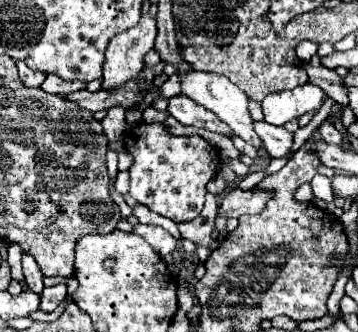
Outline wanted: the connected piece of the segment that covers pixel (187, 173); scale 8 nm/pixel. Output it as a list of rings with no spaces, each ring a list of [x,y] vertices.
[[[140,122],[136,126],[130,128],[130,132],[126,134],[124,140],[124,148],[130,152],[130,156],[134,158],[132,166],[130,166],[130,196],[138,202],[148,206],[152,212],[172,218],[174,222],[188,222],[194,220],[202,206],[204,206],[204,196],[206,196],[206,184],[218,174],[218,166],[222,164],[220,154],[214,146],[210,146],[204,138],[200,136],[174,136],[166,130],[164,124],[156,122],[156,124],[146,124]]]

